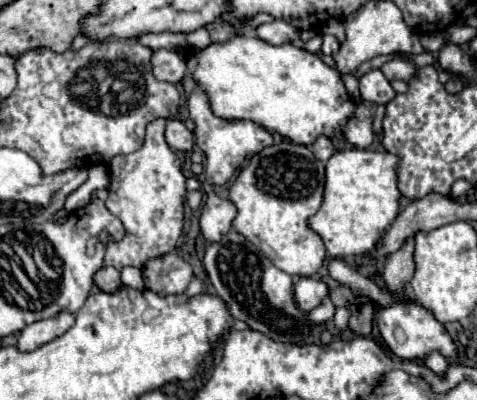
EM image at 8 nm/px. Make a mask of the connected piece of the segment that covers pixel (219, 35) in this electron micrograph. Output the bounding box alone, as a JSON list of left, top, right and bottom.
[206,20,238,42]

